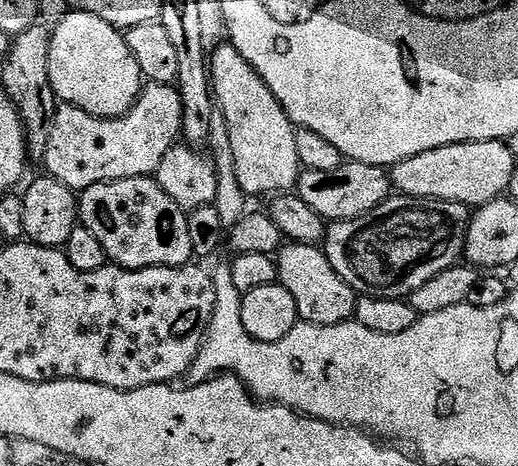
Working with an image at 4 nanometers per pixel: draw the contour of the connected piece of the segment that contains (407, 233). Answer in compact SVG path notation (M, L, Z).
M406 195L385 199L371 213L354 219L339 219L328 224L323 240L323 250L331 261L335 273L358 296L374 295L380 299L408 300L415 289L427 285L431 277L443 273L443 269L458 266L465 251L465 238L471 218L470 208L462 203L438 199L409 199Z

